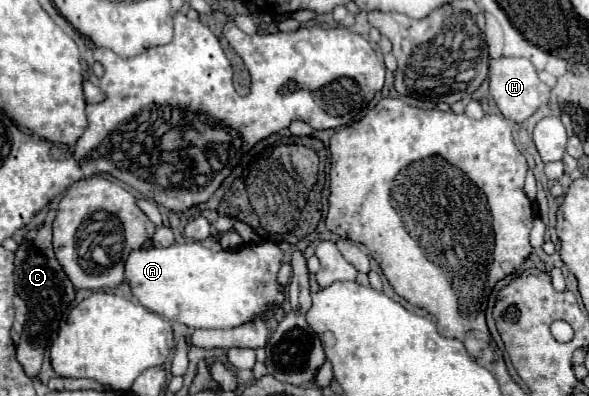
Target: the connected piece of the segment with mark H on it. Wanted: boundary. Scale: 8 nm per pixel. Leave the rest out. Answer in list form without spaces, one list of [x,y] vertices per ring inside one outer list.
[[[500,57],[490,61],[490,95],[504,117],[514,123],[522,123],[530,115],[534,115],[542,105],[548,103],[550,89],[538,79],[538,73],[528,59]]]

